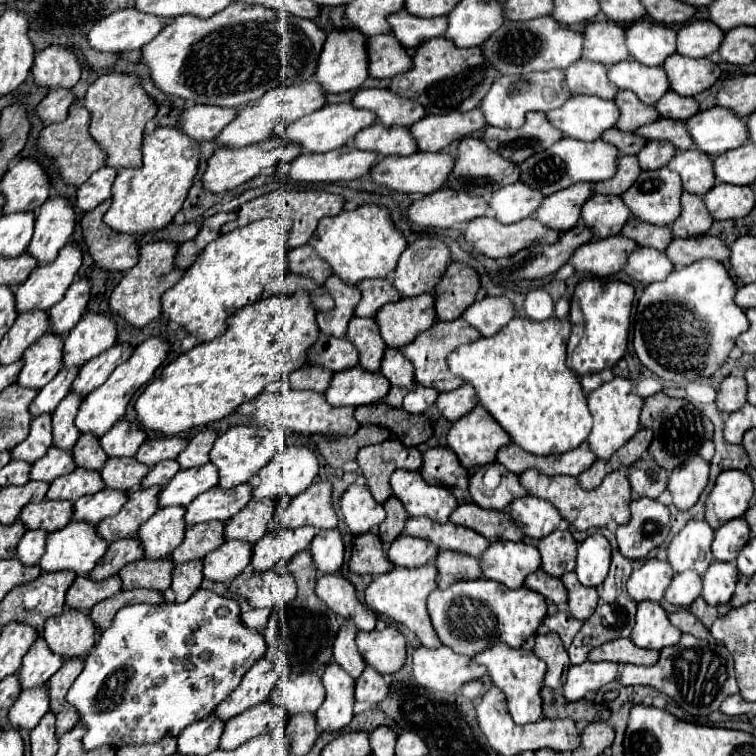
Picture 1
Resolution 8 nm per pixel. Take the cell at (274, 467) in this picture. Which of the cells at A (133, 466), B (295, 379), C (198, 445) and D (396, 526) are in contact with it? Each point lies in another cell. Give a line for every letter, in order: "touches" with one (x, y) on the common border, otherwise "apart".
A: apart
B: apart
C: apart
D: apart

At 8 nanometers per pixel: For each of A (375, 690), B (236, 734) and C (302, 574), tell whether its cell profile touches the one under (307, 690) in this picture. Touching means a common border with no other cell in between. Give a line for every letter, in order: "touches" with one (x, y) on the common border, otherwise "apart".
A: apart
B: touches (279, 706)
C: touches (307, 672)

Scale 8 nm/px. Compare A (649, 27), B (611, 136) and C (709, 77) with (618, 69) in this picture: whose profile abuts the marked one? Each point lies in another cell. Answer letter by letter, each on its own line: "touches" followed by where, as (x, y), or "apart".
A: touches (643, 64)
B: apart
C: touches (665, 77)

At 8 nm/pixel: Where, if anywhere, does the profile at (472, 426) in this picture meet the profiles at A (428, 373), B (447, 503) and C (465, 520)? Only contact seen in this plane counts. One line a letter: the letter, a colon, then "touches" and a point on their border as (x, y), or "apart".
A: apart
B: apart
C: apart

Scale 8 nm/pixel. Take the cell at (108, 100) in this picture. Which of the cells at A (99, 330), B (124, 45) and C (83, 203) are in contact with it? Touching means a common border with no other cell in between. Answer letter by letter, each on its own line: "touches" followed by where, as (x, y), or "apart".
A: apart
B: apart
C: touches (111, 167)

